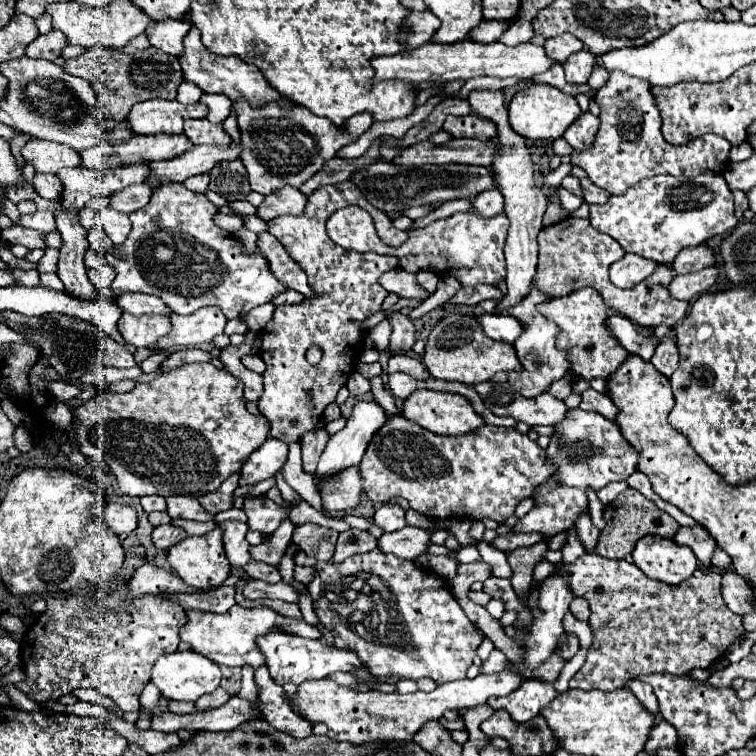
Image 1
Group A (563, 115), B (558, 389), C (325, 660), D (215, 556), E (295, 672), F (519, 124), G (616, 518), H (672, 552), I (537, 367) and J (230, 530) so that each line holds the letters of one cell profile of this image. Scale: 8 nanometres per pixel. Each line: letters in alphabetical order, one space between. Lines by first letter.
A F
B
C E
D
G
H
I
J

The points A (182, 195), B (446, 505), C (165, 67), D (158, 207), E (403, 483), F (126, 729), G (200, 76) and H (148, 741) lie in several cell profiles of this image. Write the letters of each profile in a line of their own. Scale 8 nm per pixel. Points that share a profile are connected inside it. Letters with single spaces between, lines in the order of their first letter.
A D
B E
C
F H
G

